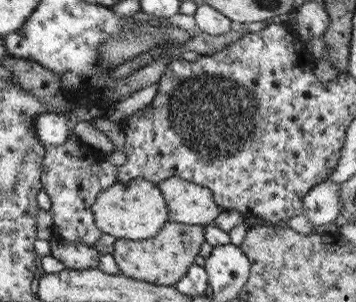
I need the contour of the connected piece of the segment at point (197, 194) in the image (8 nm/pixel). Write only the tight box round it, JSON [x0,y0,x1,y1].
[157,177,222,226]

